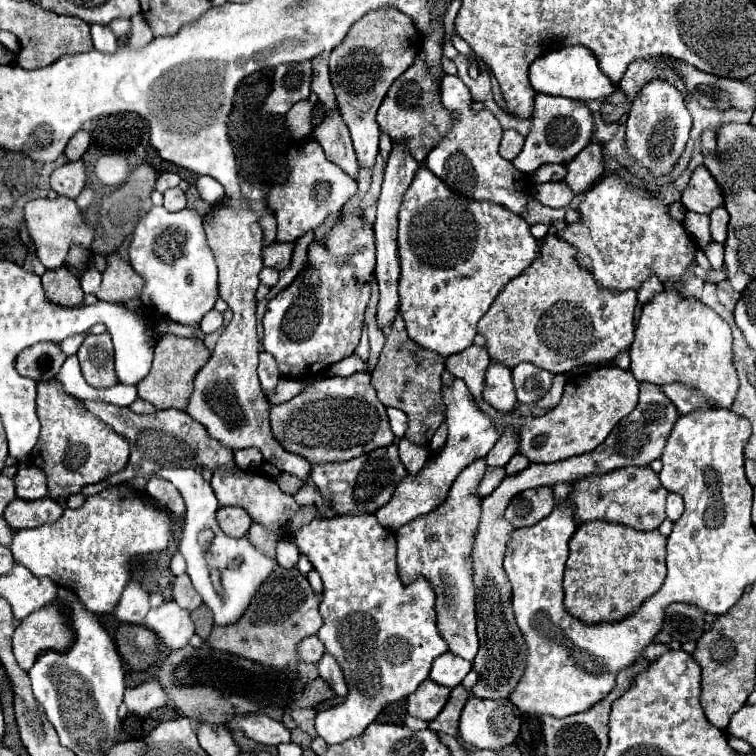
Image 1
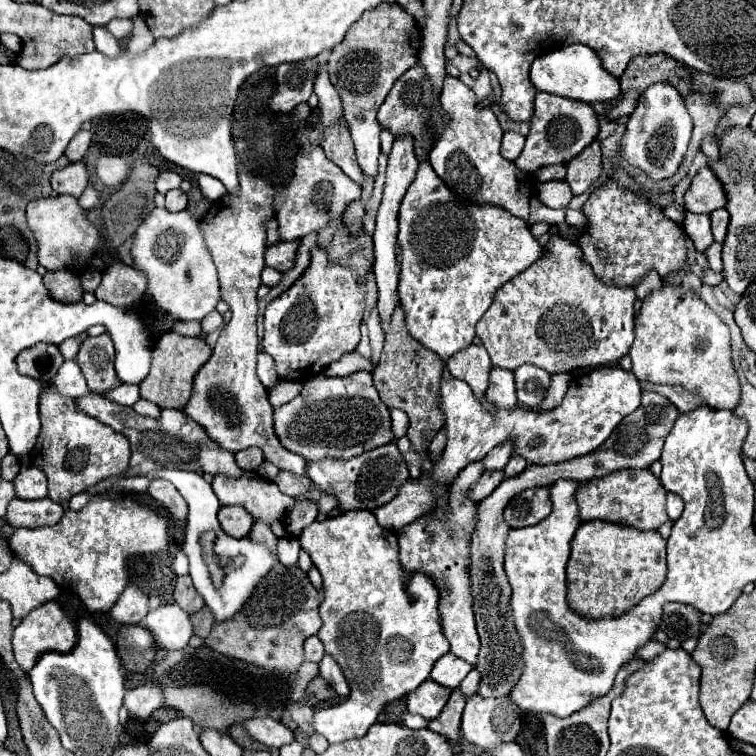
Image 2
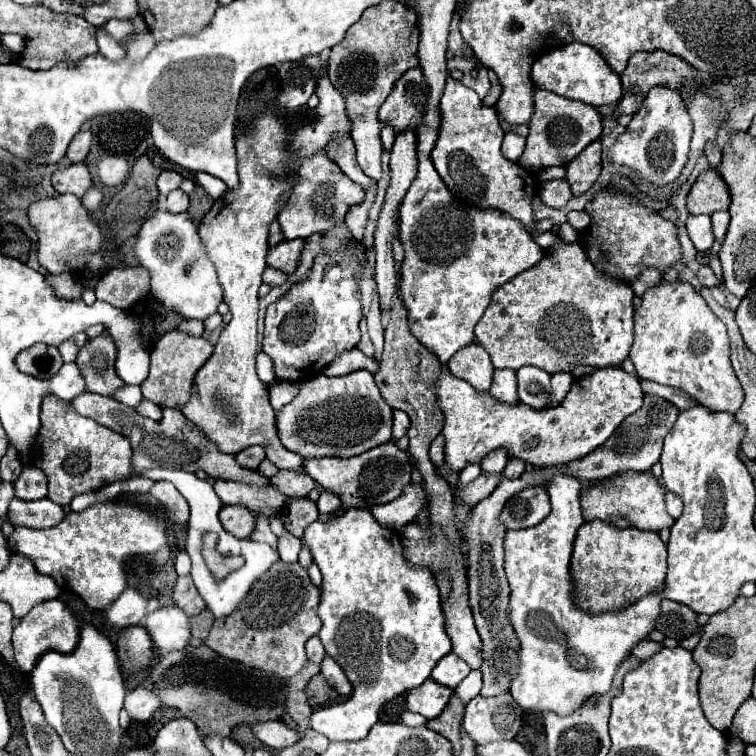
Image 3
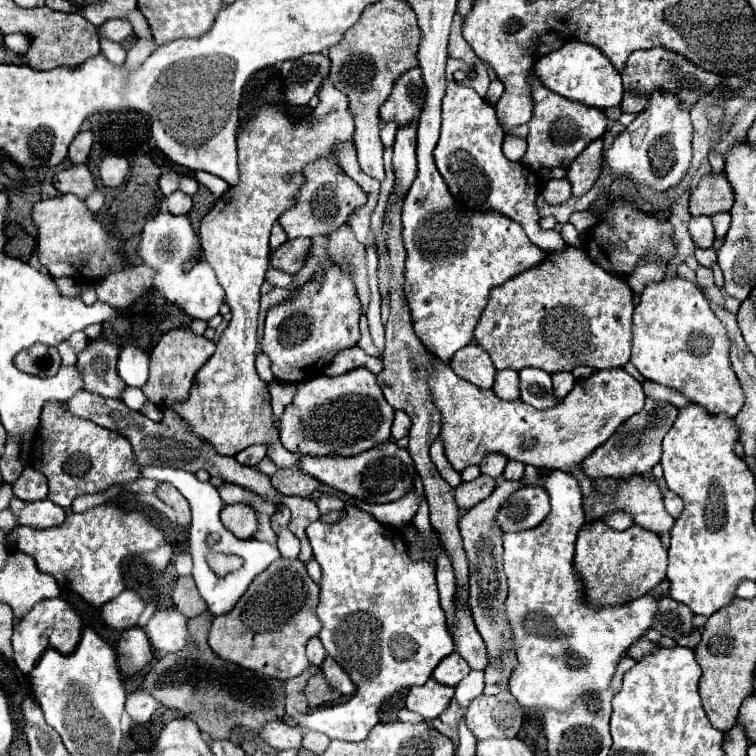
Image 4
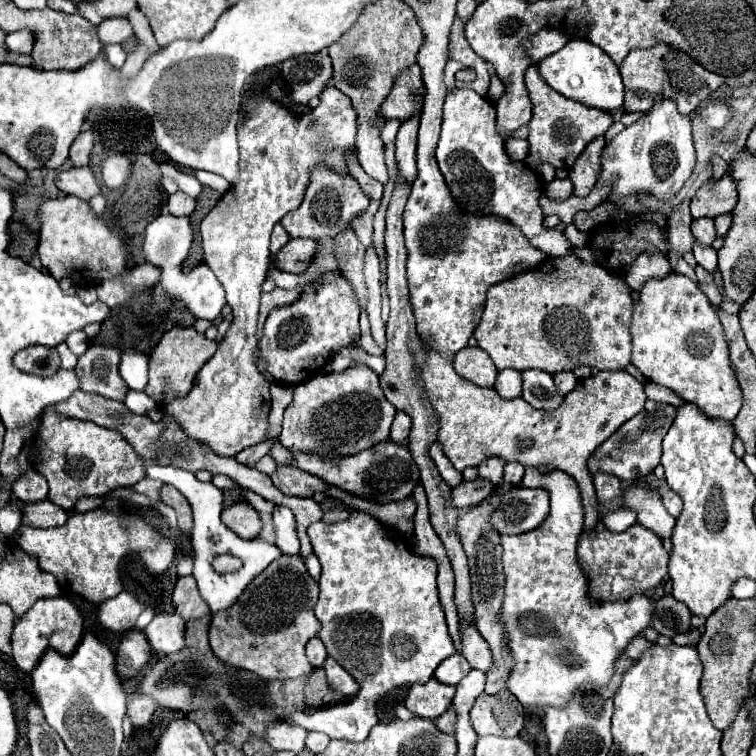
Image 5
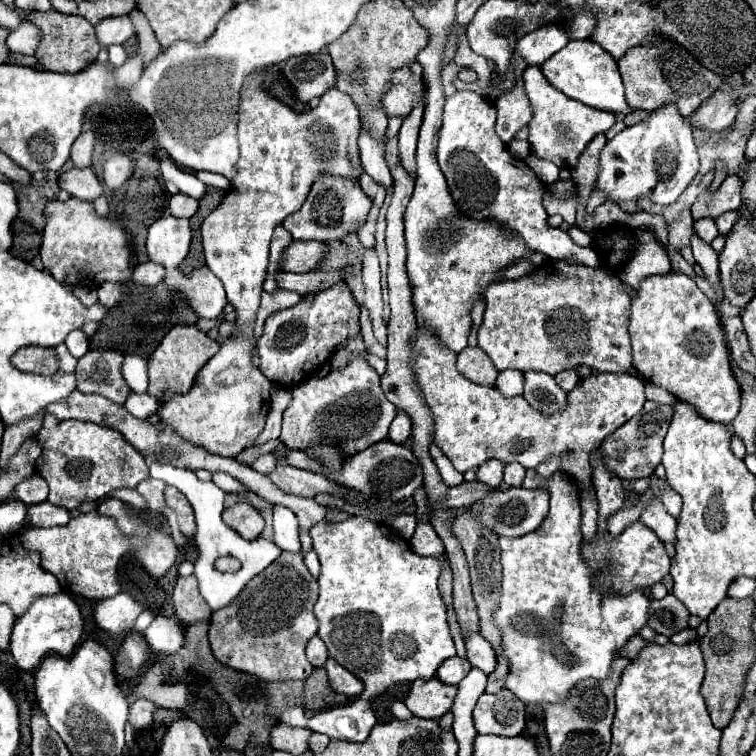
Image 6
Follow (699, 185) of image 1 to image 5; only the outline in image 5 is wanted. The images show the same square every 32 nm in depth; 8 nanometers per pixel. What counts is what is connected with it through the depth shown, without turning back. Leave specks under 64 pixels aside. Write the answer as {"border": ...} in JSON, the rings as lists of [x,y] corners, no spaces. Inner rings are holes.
{"border":[[[724,176],[720,182],[706,182],[698,194],[694,196],[690,210],[692,210],[692,218],[702,218],[702,216],[718,216],[724,212],[732,212],[734,206],[738,204],[738,190],[736,190],[736,182],[732,180],[732,176]]]}

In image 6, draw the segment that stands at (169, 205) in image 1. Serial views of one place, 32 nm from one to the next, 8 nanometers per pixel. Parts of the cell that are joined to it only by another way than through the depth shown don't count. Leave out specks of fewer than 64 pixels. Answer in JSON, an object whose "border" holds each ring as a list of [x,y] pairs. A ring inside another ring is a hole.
{"border":[[[174,194],[170,200],[170,214],[176,218],[192,218],[198,210],[198,200],[186,196],[186,194]]]}

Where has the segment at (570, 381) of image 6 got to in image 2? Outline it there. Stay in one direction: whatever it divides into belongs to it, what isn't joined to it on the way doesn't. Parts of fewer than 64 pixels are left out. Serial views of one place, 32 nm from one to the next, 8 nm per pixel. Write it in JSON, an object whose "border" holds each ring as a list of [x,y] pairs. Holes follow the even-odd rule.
{"border":[[[554,374],[554,376],[552,376],[552,386],[550,386],[550,390],[548,390],[548,396],[546,396],[544,404],[542,404],[538,410],[544,412],[544,410],[556,408],[556,406],[562,402],[566,390],[568,390],[570,378],[572,378],[570,374]]]}

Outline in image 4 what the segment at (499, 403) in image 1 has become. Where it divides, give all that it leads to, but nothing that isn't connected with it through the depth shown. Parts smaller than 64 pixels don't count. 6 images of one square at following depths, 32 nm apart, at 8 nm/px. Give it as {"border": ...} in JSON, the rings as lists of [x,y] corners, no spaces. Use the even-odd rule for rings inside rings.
{"border":[[[504,370],[504,372],[496,372],[496,382],[494,388],[496,396],[504,398],[504,400],[516,400],[520,396],[520,376],[518,372],[512,370]]]}

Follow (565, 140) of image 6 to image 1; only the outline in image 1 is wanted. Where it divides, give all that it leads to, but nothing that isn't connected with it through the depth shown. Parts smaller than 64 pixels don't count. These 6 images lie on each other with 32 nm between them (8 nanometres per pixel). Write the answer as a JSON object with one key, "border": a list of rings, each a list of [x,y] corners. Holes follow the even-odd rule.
{"border":[[[536,94],[536,108],[532,114],[532,128],[530,134],[526,136],[526,144],[522,152],[512,160],[512,164],[524,172],[532,174],[544,164],[568,164],[584,146],[592,142],[594,134],[594,118],[592,110],[578,100],[568,100],[560,96],[548,96],[548,94]]]}

